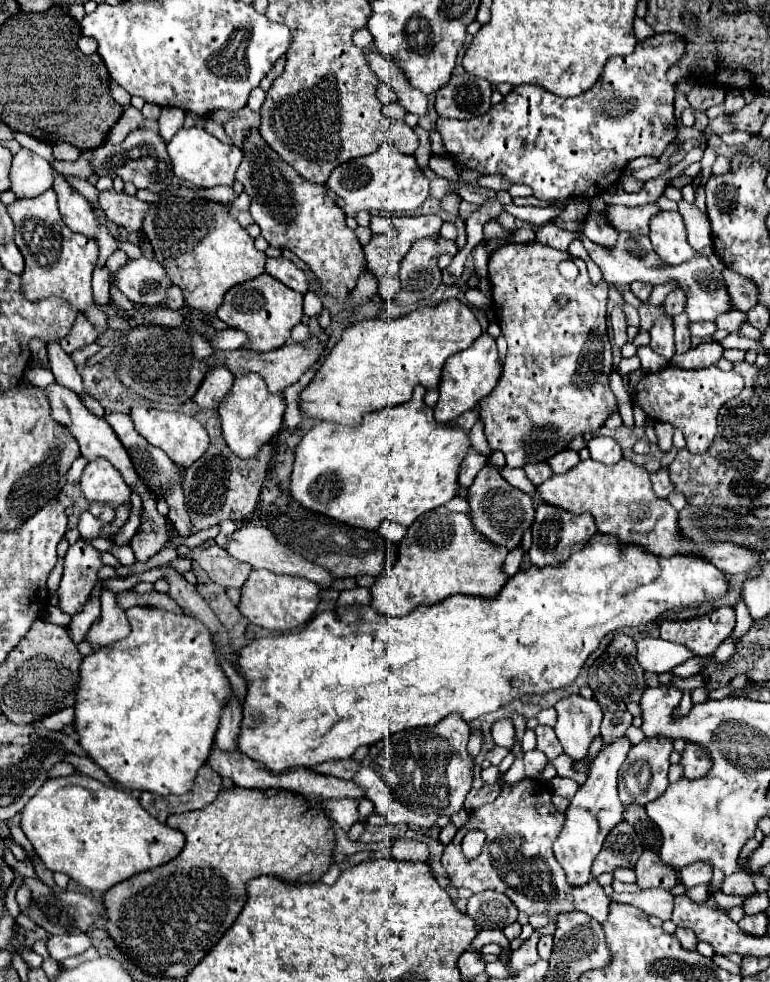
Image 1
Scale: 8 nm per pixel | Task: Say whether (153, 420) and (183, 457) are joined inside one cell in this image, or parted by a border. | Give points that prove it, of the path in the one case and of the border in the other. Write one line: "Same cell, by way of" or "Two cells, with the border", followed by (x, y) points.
Same cell, by way of (167, 442)

